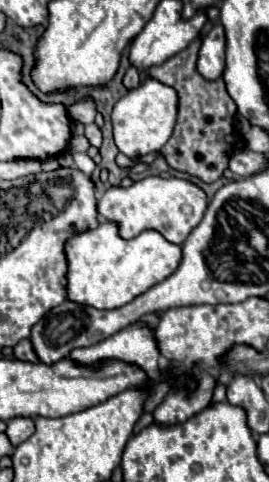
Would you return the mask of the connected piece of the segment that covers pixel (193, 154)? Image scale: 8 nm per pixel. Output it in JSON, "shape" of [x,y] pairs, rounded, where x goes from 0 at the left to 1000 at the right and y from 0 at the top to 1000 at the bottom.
{"shape":[[[721,81],[684,106],[632,118],[617,131],[565,139],[558,147],[532,147],[520,156],[520,172],[532,172],[543,158],[565,156],[580,168],[617,172],[625,180],[654,185],[662,193],[662,247],[639,284],[602,309],[602,322],[617,326],[625,342],[691,355],[706,363],[743,367],[766,380],[803,376],[825,367],[825,355],[848,346],[848,317],[862,305],[900,305],[877,276],[877,218],[855,205],[833,168],[766,168],[729,147],[729,122],[736,122],[743,81]]]}

